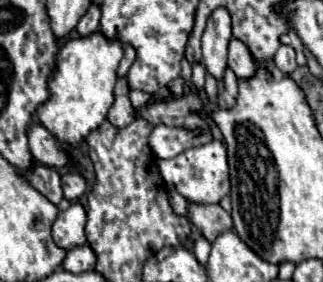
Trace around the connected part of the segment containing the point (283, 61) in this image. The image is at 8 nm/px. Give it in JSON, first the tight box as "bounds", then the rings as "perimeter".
{"bounds":[274,45,298,75],"perimeter":[[[282,45],[276,55],[274,55],[274,63],[280,71],[284,71],[286,75],[290,75],[298,65],[296,65],[296,51],[290,45]]]}

